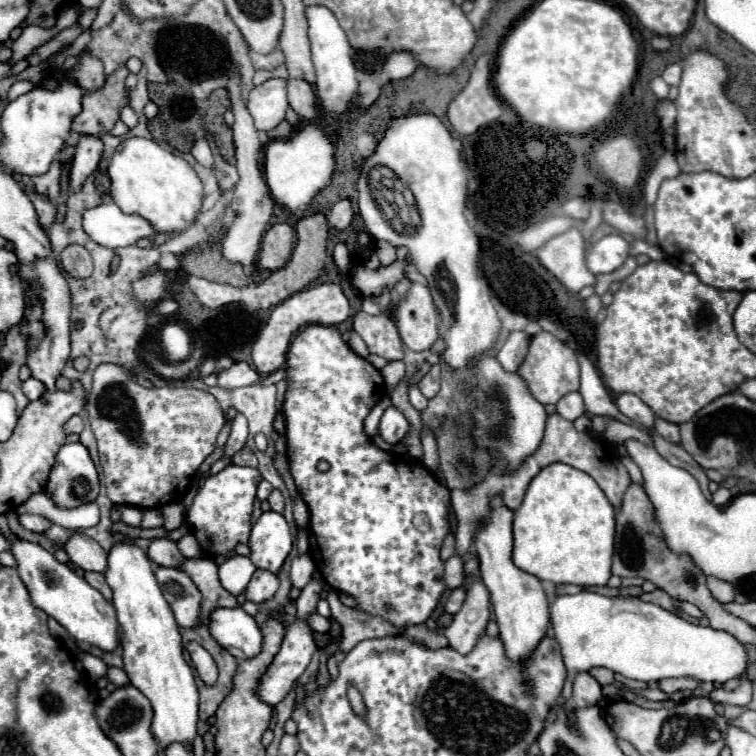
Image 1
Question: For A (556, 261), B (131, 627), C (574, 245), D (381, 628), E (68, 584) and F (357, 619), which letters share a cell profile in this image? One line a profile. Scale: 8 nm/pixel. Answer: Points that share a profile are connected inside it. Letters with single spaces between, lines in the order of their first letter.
A C
B
D F
E

